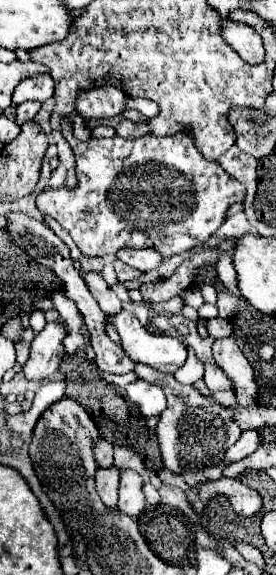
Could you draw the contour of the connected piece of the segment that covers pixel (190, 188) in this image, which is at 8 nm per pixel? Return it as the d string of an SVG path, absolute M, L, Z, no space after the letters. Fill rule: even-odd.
M68 117L62 119L60 125L62 135L76 157L78 183L76 187L46 187L36 197L36 205L44 215L56 219L62 229L68 231L86 257L114 255L122 247L150 247L162 253L162 257L190 251L192 247L202 245L224 223L230 205L244 201L244 185L220 169L220 165L206 161L190 137L182 133L172 137L154 137L152 133L146 133L138 139L122 139L116 135L110 139L92 137L90 141L78 141Z

